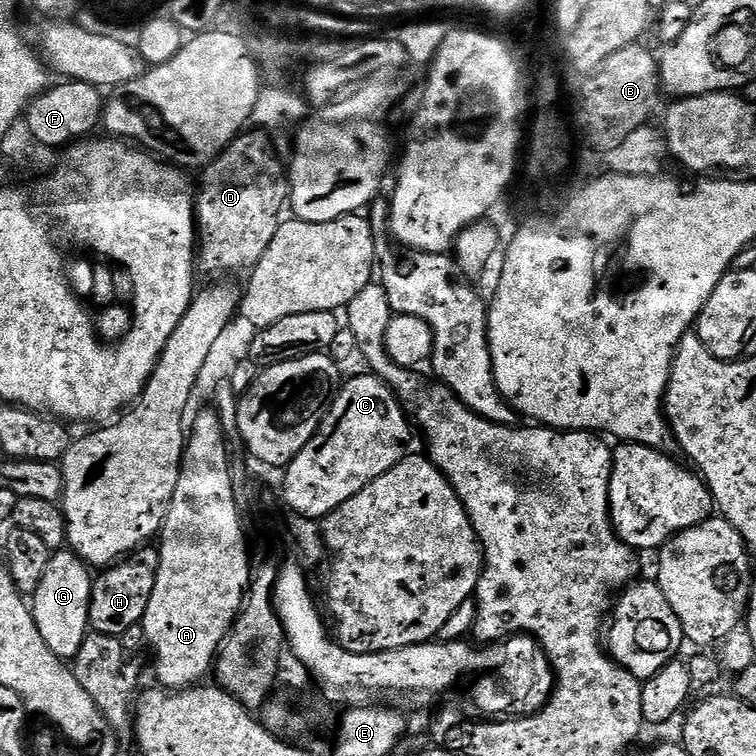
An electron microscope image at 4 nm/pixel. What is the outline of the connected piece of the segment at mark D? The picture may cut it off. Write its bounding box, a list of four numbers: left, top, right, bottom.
[196,128,290,273]

